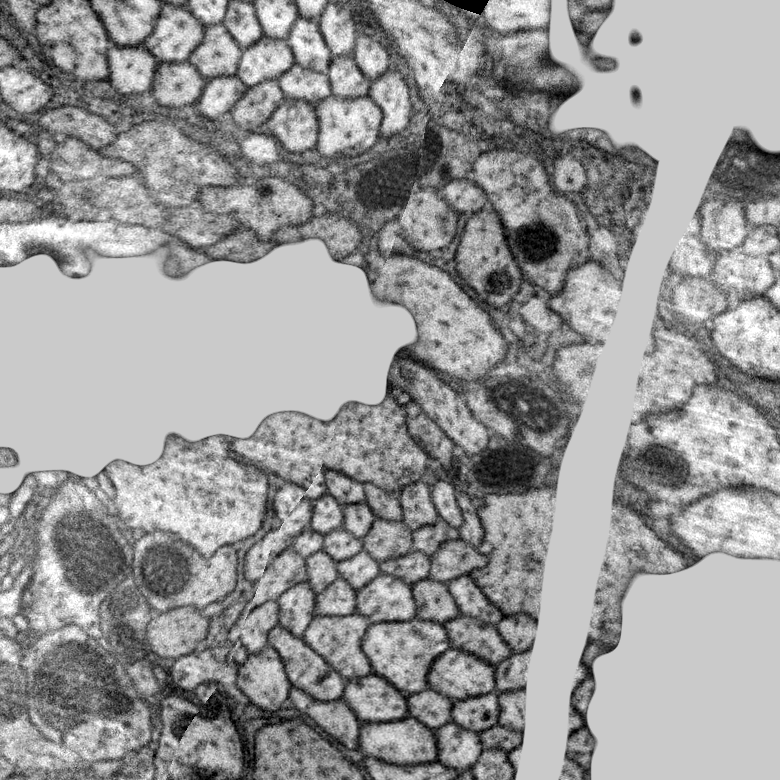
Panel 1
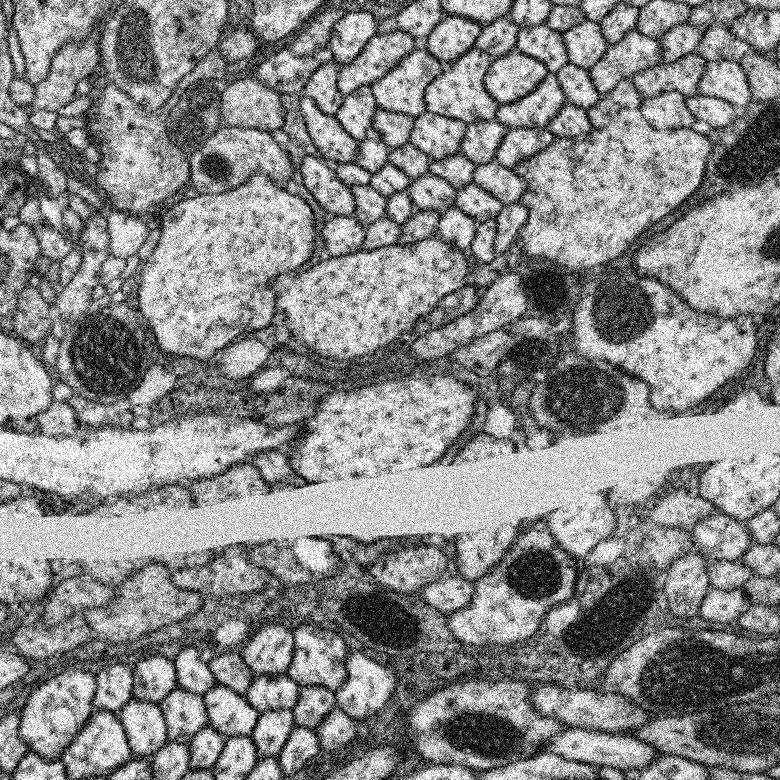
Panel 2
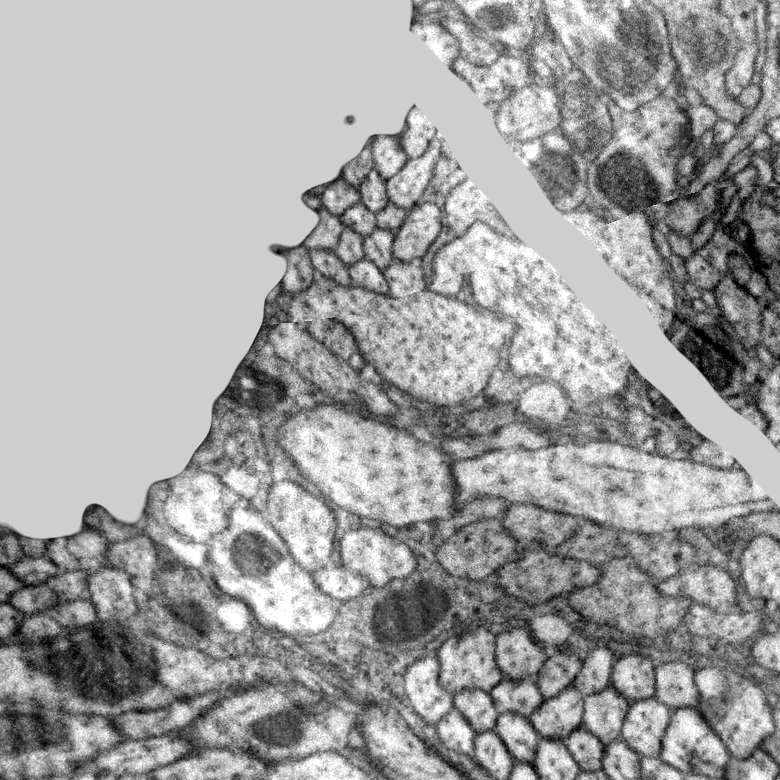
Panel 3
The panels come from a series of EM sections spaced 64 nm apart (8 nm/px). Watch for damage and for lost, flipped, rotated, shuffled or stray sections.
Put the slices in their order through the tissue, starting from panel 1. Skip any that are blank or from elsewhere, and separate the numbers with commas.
1, 3, 2

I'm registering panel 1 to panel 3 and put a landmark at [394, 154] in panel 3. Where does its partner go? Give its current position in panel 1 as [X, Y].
[288, 611]

